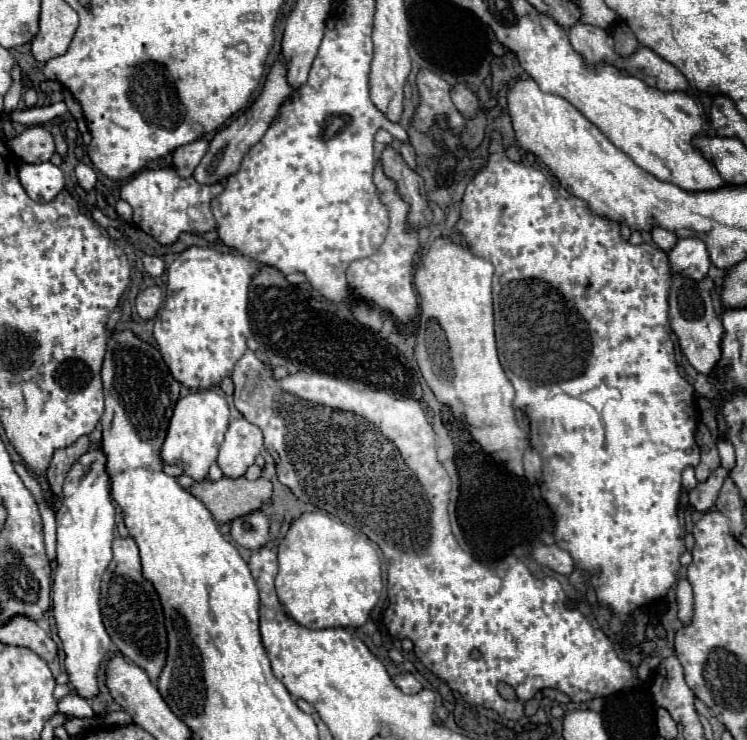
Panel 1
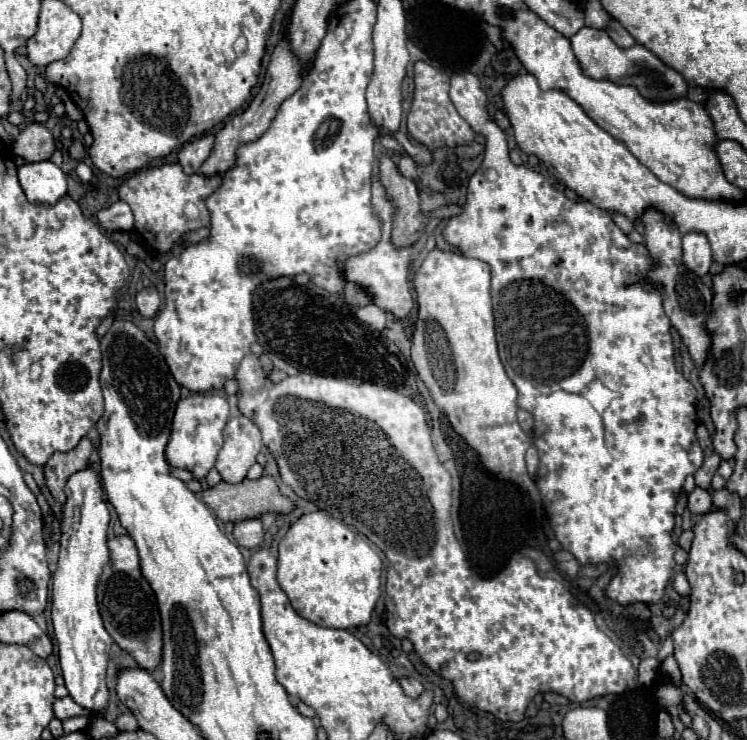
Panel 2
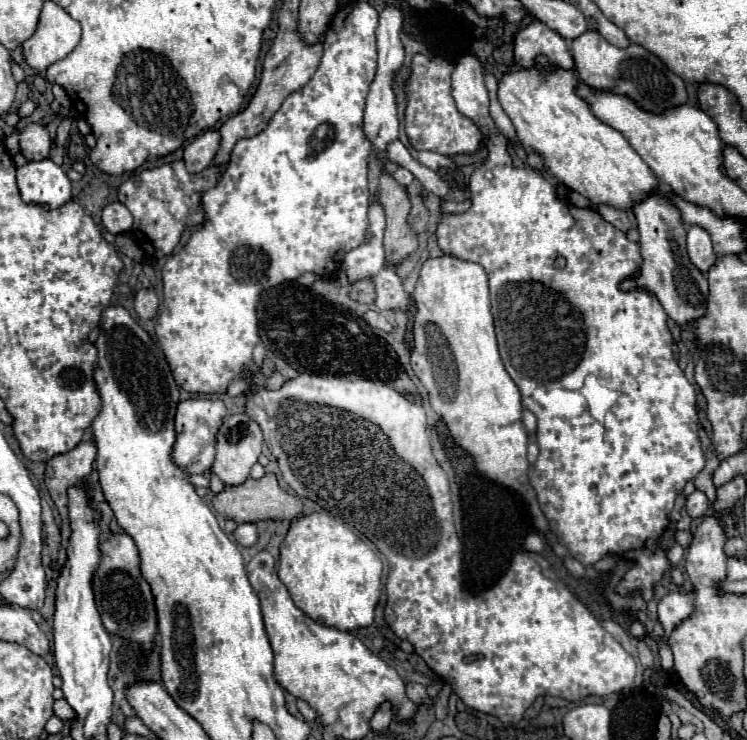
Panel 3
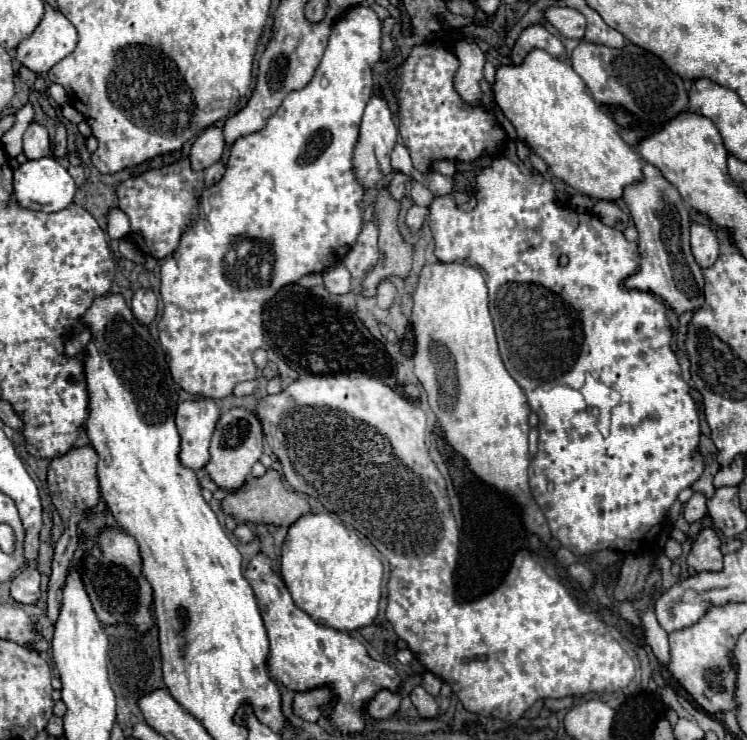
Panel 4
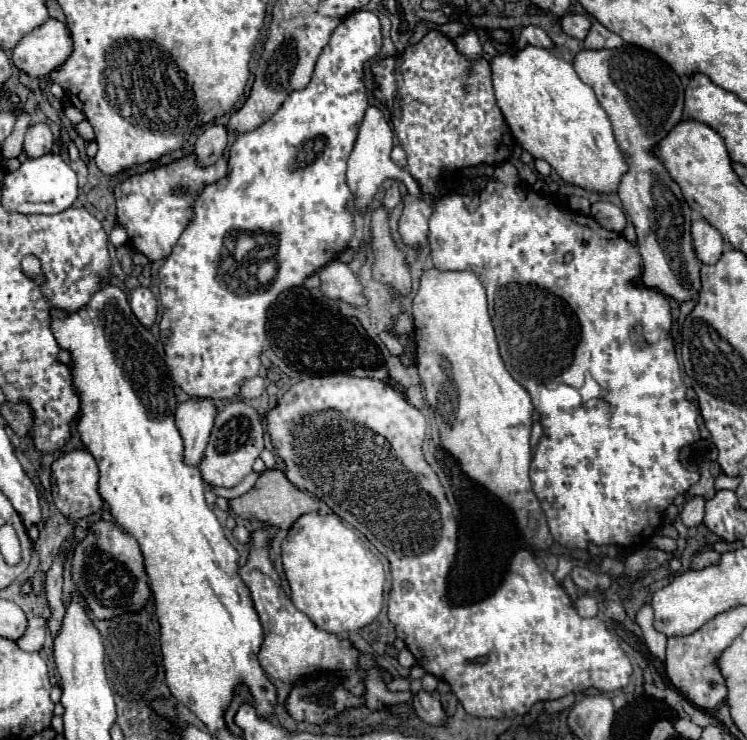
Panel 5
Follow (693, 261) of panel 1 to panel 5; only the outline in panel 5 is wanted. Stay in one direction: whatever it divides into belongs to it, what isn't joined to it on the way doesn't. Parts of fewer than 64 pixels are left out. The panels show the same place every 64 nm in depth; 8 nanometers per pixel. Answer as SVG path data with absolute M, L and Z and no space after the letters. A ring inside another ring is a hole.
M704 218L696 220L692 224L692 240L694 240L696 254L704 264L718 262L718 258L722 256L722 250L724 250L724 240L712 224L708 224Z

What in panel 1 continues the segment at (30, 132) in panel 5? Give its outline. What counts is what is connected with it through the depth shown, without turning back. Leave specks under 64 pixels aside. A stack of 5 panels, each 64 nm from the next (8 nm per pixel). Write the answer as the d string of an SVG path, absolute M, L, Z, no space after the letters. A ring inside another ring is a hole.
M30 126L10 142L12 152L28 164L46 162L54 154L54 140L48 128L44 126Z

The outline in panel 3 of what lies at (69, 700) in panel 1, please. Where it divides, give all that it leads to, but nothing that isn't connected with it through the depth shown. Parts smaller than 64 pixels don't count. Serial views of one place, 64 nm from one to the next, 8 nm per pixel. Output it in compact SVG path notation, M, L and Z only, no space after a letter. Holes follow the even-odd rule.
M56 700L56 702L54 702L54 715L62 718L64 722L74 718L74 712L72 712L72 708L68 706L66 700Z

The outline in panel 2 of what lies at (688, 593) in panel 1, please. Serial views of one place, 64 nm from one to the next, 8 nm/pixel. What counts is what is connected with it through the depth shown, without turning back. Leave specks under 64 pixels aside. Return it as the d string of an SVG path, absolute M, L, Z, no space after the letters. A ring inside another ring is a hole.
M676 572L676 574L674 574L672 584L674 584L674 588L676 588L676 592L678 592L680 596L688 596L690 584L688 584L688 580L686 580L686 576L684 576L682 572Z

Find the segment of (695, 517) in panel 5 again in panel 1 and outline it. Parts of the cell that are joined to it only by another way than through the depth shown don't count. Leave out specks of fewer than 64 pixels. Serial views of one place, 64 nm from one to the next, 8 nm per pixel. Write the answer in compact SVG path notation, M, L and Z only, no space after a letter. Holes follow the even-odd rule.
M720 466L716 472L712 472L706 482L698 484L698 486L688 494L688 496L690 496L690 506L692 506L694 510L698 510L698 512L708 512L708 510L714 506L714 500L716 500L716 496L718 496L718 492L720 492L720 488L722 488L722 484L724 484L724 480L726 480L728 474L730 474L730 472L724 470L722 466Z

